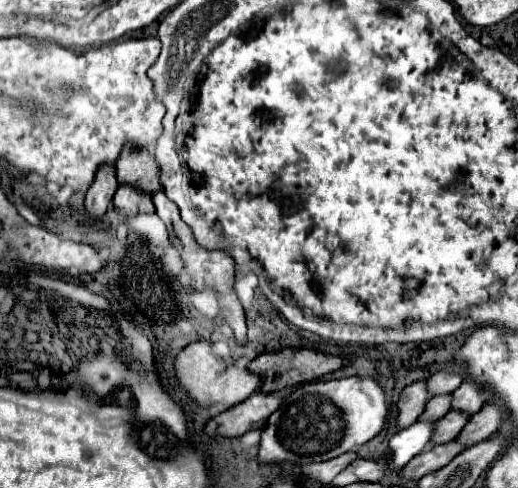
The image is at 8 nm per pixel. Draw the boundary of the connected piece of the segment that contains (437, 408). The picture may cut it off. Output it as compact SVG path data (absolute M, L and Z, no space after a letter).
M436 395L428 401L424 413L420 415L420 419L424 421L438 421L440 417L444 417L452 407L452 395Z

